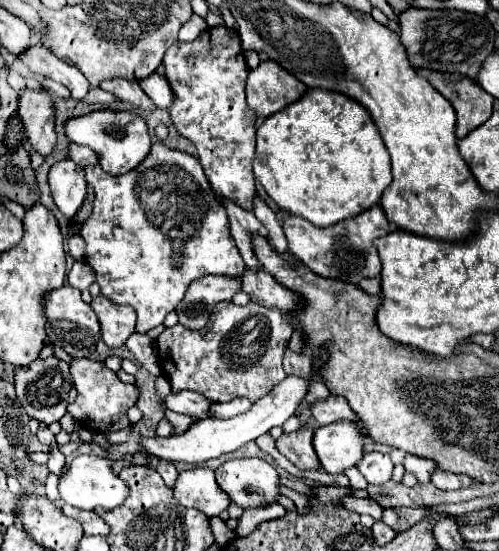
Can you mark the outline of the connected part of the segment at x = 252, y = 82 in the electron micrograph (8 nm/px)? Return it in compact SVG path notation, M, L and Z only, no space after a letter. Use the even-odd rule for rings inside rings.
M274 60L260 62L258 68L248 72L246 80L248 106L260 118L268 118L296 102L302 94L306 94L306 90L306 84L302 84L290 72L282 70Z

